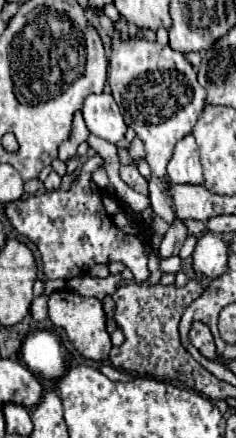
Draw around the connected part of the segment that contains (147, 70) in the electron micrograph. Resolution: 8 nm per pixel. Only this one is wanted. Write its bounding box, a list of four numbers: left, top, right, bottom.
[100,16,206,188]

